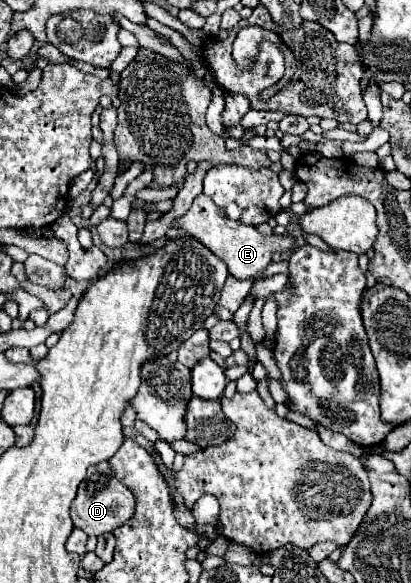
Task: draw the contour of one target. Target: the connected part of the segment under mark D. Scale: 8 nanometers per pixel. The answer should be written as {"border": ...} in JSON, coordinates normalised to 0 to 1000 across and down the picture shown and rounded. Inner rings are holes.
{"border":[[[246,791],[217,801],[207,825],[192,832],[187,852],[173,863],[173,890],[178,901],[202,907],[212,918],[251,918],[251,914],[270,914],[285,904],[304,901],[328,880],[328,852],[324,846],[280,818],[265,791]],[[217,822],[246,822],[246,842],[217,825]]]}

